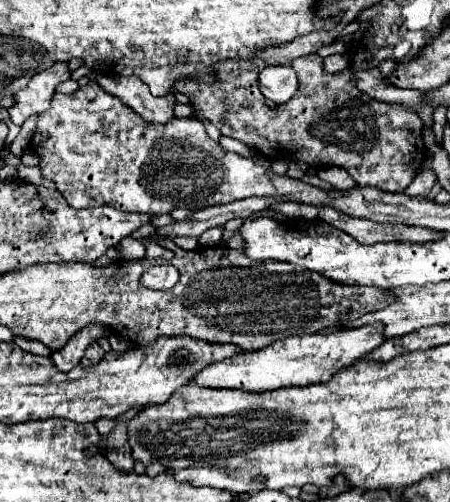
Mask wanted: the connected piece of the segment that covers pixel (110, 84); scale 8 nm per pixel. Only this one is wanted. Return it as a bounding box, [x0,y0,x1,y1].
[88,72,174,122]

